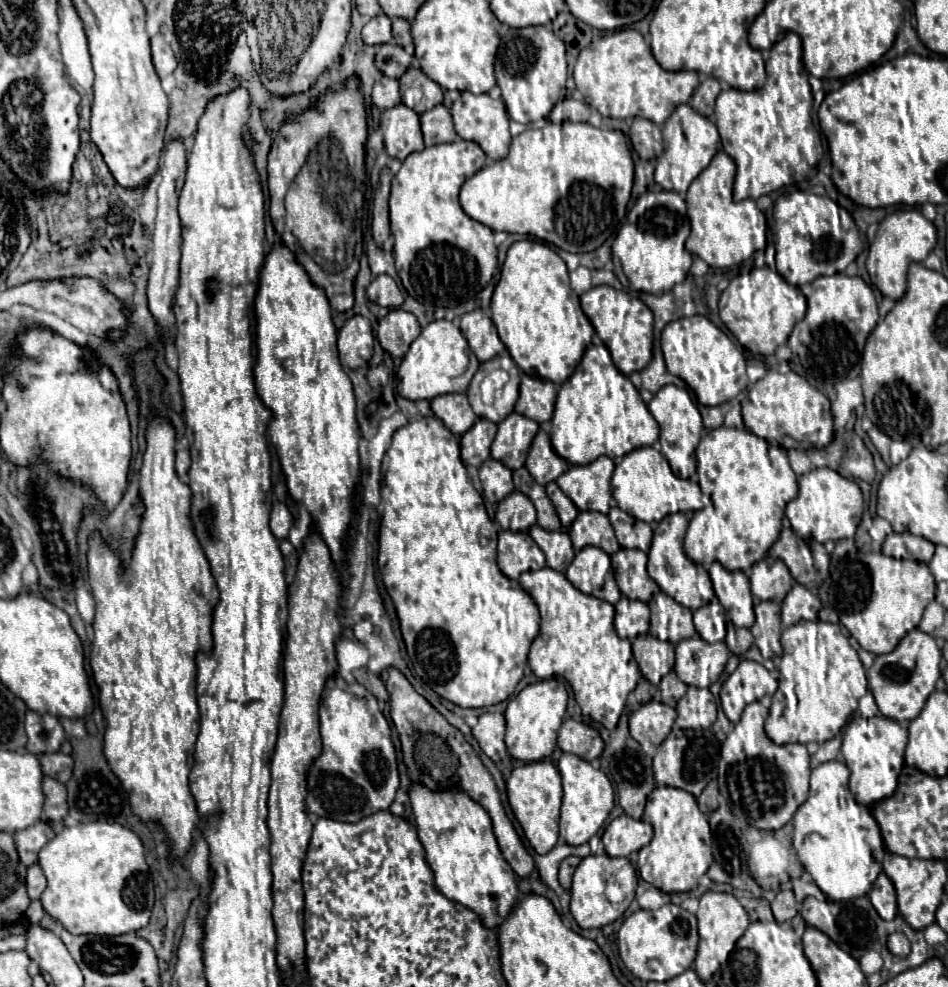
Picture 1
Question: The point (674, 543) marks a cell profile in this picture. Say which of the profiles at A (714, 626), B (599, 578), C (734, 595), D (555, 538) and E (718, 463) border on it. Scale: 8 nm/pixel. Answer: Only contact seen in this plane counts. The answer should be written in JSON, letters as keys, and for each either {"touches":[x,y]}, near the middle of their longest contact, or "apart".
{"A":{"touches":[704,604]},"B":"apart","C":{"touches":[711,583]},"D":"apart","E":{"touches":[685,550]}}

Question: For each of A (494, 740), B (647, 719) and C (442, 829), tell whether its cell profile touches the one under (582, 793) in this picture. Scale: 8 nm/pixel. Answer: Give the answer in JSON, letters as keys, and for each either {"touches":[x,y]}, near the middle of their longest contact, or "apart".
{"A":"apart","B":"apart","C":"apart"}

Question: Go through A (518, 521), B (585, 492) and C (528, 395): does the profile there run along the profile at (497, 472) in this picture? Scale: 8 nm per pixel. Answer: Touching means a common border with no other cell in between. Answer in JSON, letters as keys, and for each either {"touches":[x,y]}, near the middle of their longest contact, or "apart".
{"A":{"touches":[505,497]},"B":"apart","C":"apart"}

